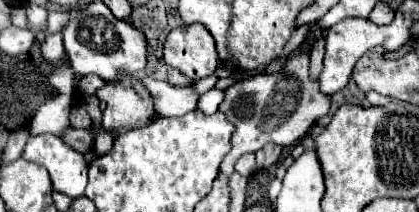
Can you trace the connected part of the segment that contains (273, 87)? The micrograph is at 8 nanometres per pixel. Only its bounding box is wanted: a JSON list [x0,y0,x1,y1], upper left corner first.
[219,46,331,176]

